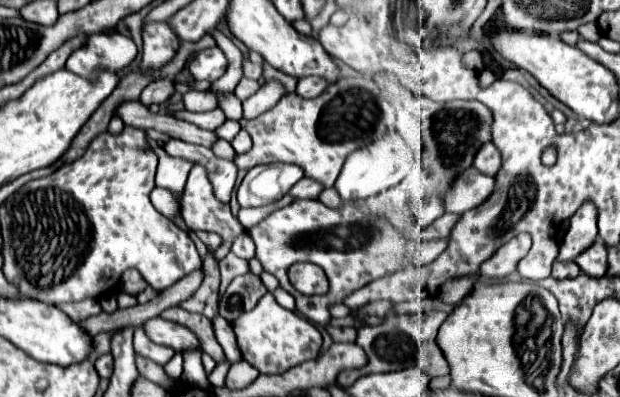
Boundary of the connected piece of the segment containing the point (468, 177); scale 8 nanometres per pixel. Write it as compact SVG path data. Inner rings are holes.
M474 167L466 169L464 173L456 175L452 185L442 193L444 211L460 215L468 209L474 209L488 199L488 193L492 193L492 185L492 177L480 173Z

